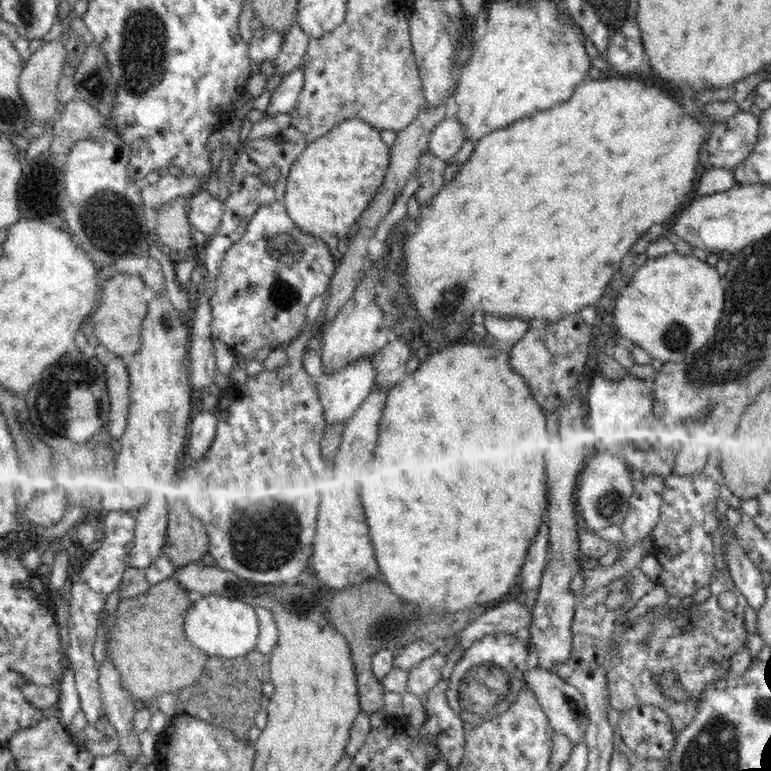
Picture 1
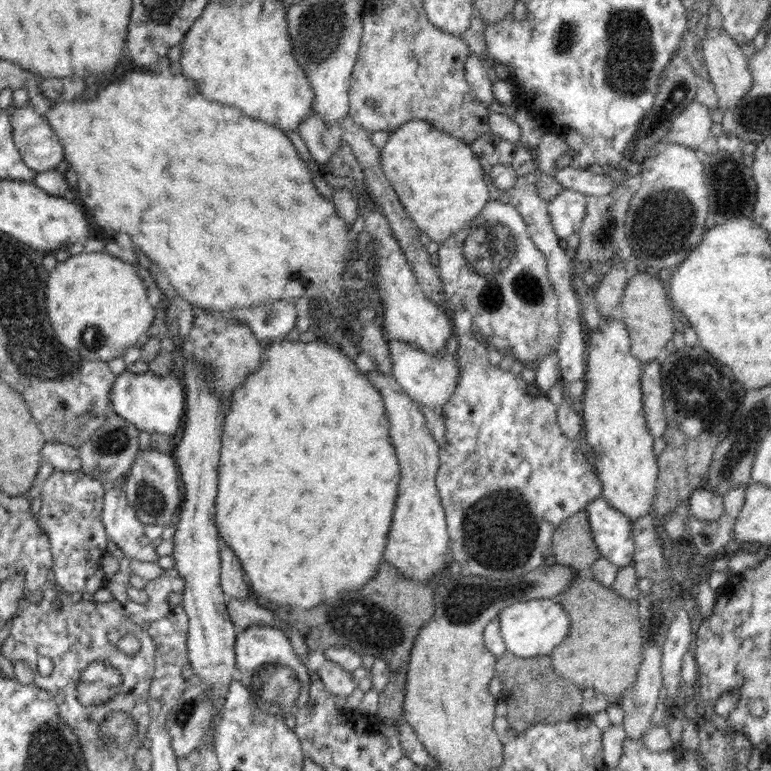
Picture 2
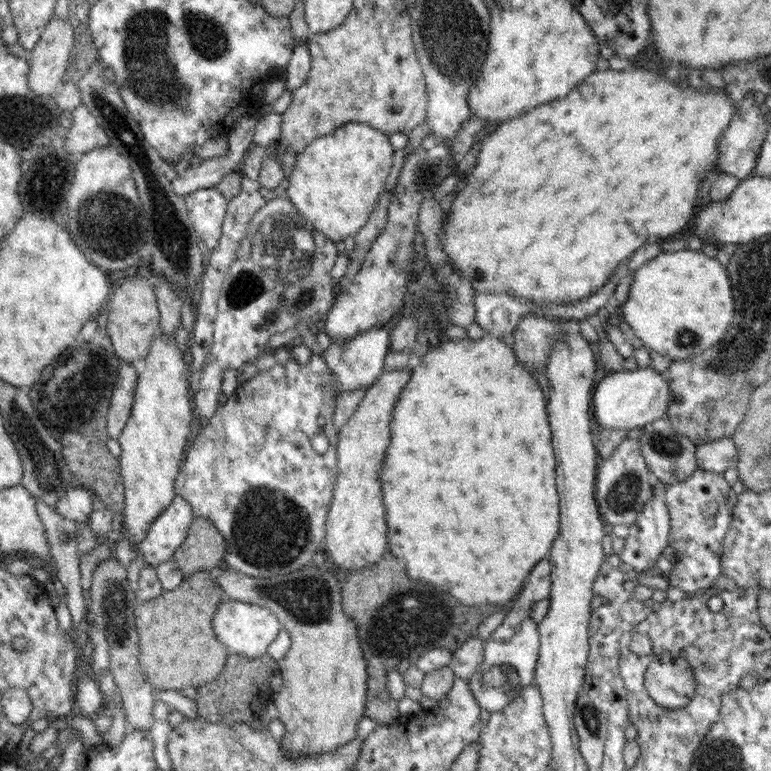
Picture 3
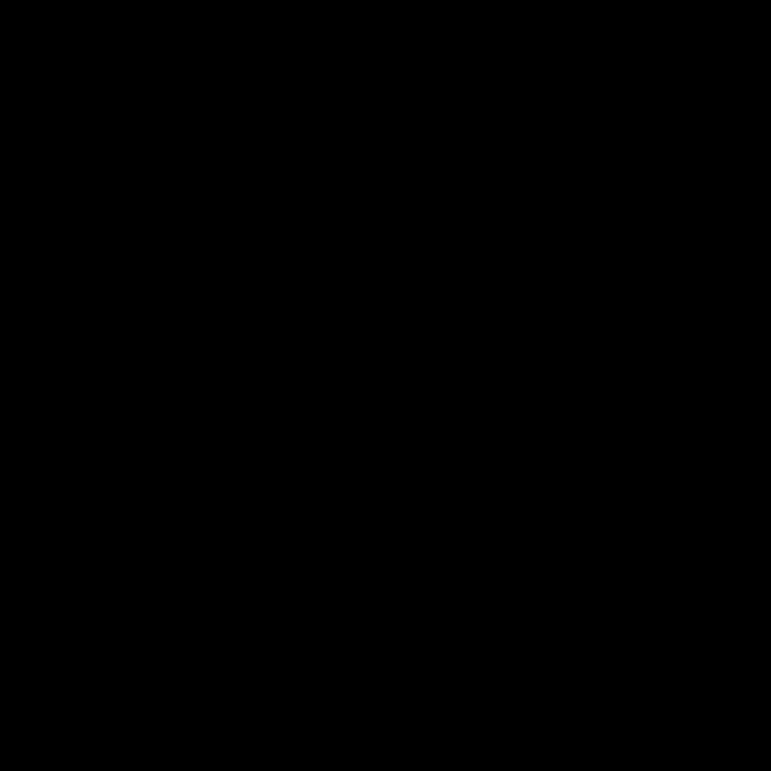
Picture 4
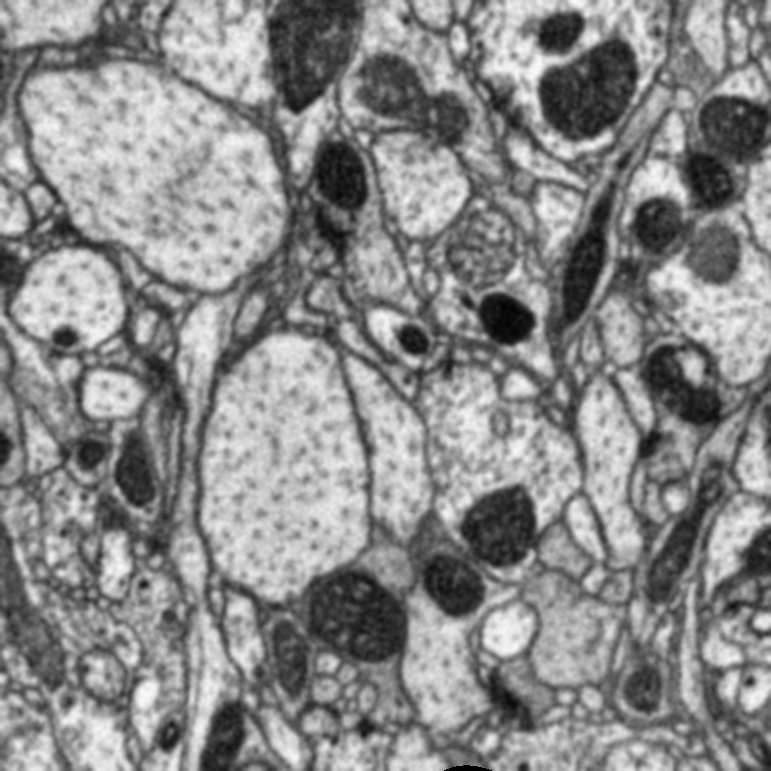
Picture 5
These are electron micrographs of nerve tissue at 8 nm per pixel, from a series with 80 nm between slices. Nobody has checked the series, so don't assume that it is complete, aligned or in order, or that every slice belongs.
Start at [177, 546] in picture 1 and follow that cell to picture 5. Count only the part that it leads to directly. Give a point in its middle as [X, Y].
[556, 551]

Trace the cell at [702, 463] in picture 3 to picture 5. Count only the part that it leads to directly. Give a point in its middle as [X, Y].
[44, 454]

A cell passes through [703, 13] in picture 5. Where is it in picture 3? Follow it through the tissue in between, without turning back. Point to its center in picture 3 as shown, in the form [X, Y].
[49, 59]

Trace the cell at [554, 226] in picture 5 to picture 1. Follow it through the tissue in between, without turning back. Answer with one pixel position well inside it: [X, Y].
[205, 213]

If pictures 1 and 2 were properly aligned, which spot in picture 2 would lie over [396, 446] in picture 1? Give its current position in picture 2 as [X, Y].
[380, 445]

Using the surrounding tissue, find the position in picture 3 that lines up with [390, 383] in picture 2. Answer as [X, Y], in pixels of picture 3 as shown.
[380, 383]

